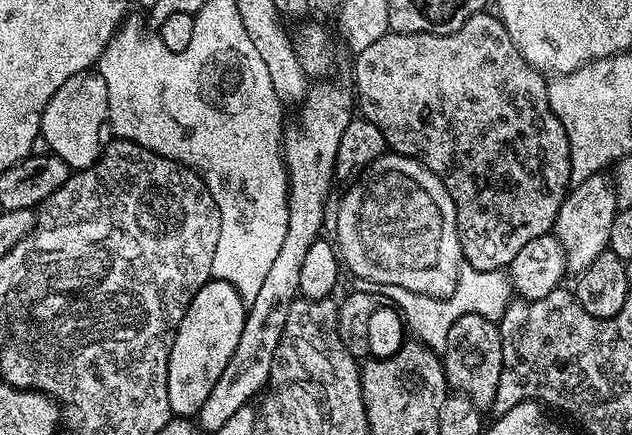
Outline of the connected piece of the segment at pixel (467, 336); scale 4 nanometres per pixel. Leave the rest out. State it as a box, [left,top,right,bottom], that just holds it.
[442,315,504,411]

